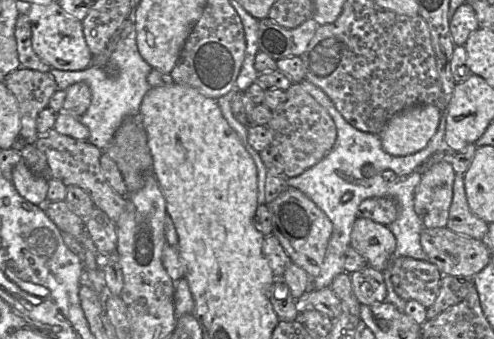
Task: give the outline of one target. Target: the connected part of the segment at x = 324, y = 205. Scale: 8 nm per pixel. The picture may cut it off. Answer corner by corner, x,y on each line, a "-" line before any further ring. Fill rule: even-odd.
306,79
301,81
300,84
307,93
326,109
337,129
336,142
331,152
318,164
301,175
286,180
288,186
300,190
325,213
333,225
333,232
327,246
324,263
320,274
313,281
314,290
330,287
333,279
338,274
345,272
344,253
350,246
352,228
357,219
356,211
362,201
368,198
391,197
396,199
400,205
398,218
387,226
396,239
393,259
409,257
429,261
429,257
420,243
424,226
414,210
414,195
423,172
428,168
426,161
439,151
450,152
449,147
444,142
446,115
440,115
437,131
425,148
407,156
393,156
383,150
379,135
360,131
349,124
322,89
-
366,165
372,165
375,168
376,174
374,176
370,178
363,176
362,168
-
386,170
393,171
399,178
394,182
385,182
382,173

